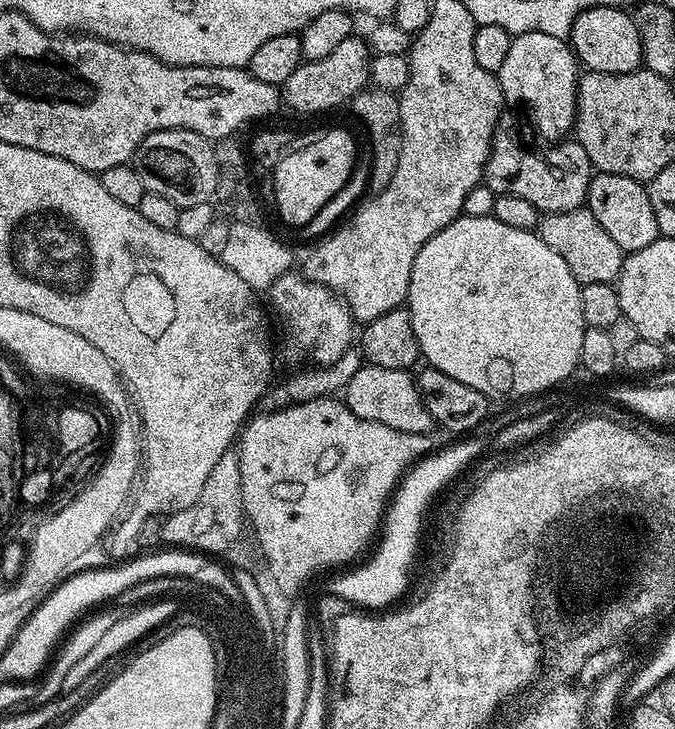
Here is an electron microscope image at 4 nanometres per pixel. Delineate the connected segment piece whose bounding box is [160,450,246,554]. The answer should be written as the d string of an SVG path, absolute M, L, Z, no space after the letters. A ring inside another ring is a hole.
M230 450L222 454L222 458L218 458L218 463L210 469L210 474L206 478L206 486L202 486L202 494L198 494L194 506L186 506L186 510L173 512L163 521L160 538L165 545L179 546L181 549L208 554L212 548L219 548L222 552L228 550L232 537L245 531L245 528L240 453Z

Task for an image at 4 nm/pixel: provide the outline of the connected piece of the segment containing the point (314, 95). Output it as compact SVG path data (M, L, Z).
M353 34L341 42L326 58L309 60L298 66L282 86L282 100L296 112L328 112L347 105L364 88L369 87L370 45L363 35Z

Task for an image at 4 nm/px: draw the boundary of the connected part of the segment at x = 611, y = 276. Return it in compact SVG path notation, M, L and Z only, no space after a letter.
M587 207L541 215L538 235L542 242L546 242L546 246L550 246L550 250L562 254L566 266L570 266L570 274L574 274L580 285L594 282L611 284L620 279L626 254L620 249L618 242L614 242L614 238L610 238L610 234L602 230L598 218L594 218L594 214Z

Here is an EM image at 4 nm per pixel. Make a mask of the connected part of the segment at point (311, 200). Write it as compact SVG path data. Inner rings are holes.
M332 128L325 136L317 135L310 146L302 146L302 150L282 158L271 173L277 214L292 228L310 223L347 186L355 168L356 140L346 129Z

